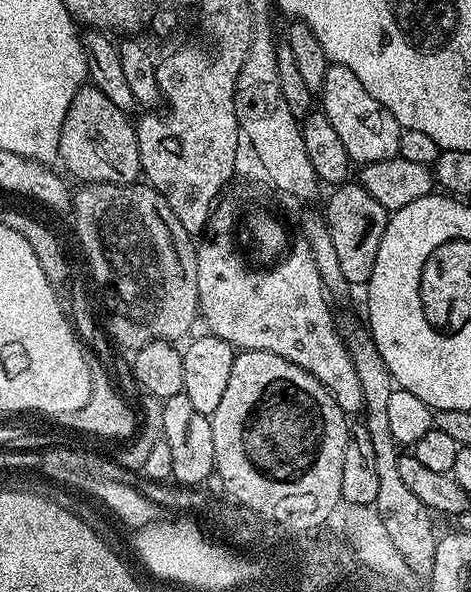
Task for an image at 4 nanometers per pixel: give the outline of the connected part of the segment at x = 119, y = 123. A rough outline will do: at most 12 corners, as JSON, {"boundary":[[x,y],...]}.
{"boundary":[[82,86],[57,149],[82,183],[142,177],[130,115]]}

